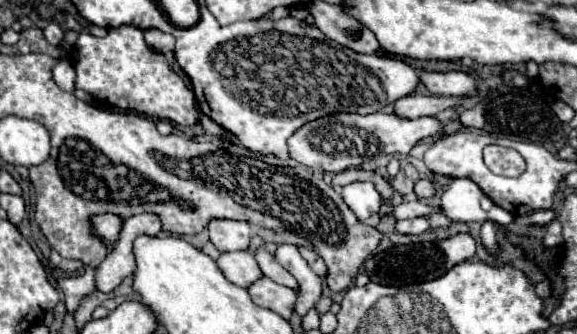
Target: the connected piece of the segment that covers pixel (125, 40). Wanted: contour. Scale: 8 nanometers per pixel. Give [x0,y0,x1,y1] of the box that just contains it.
[76,26,198,126]

